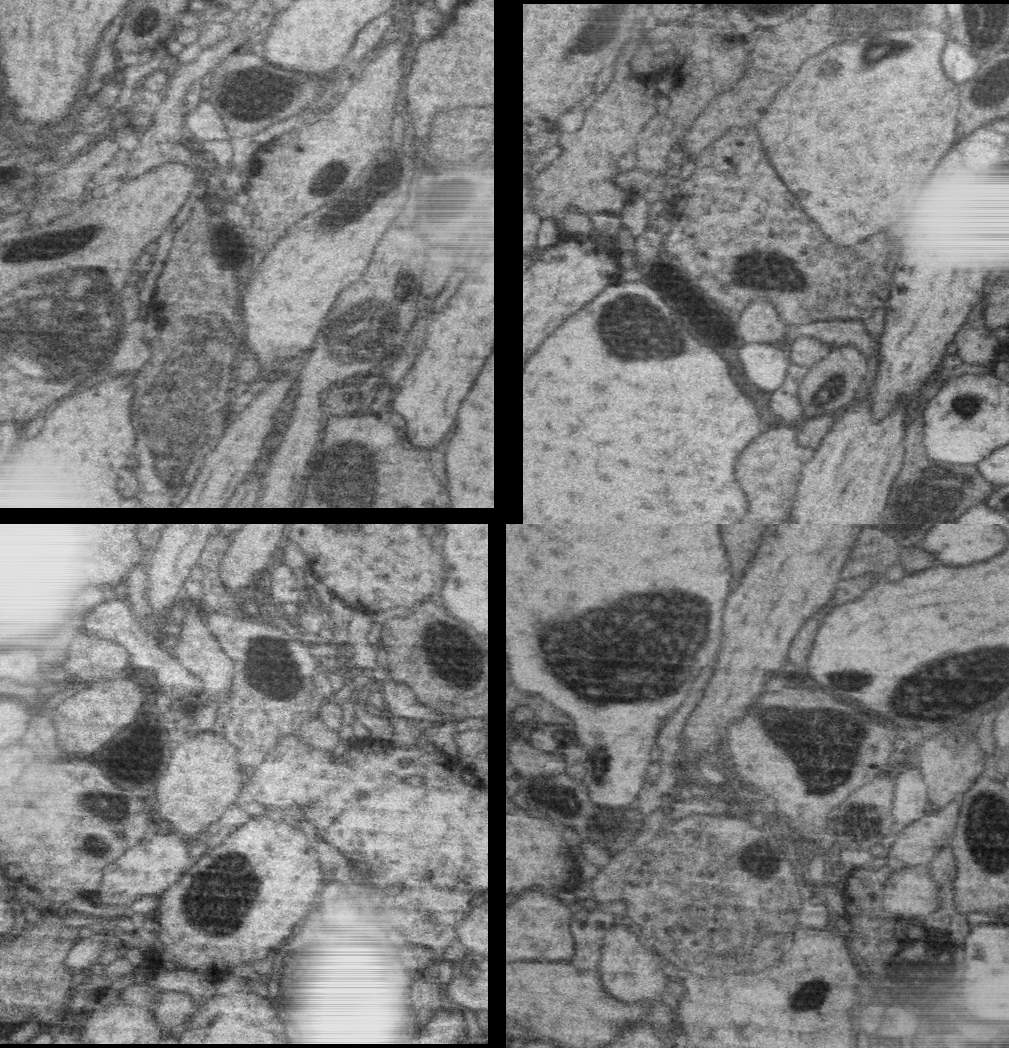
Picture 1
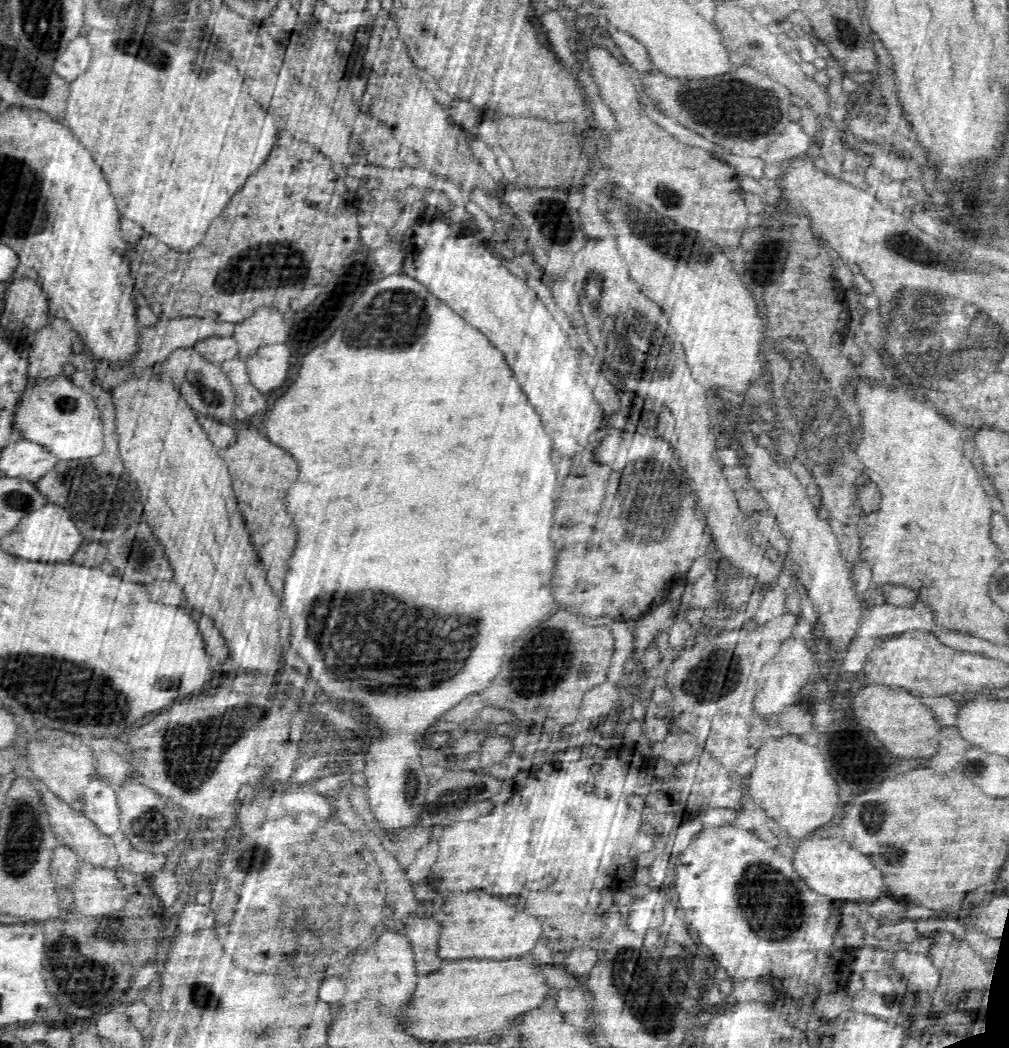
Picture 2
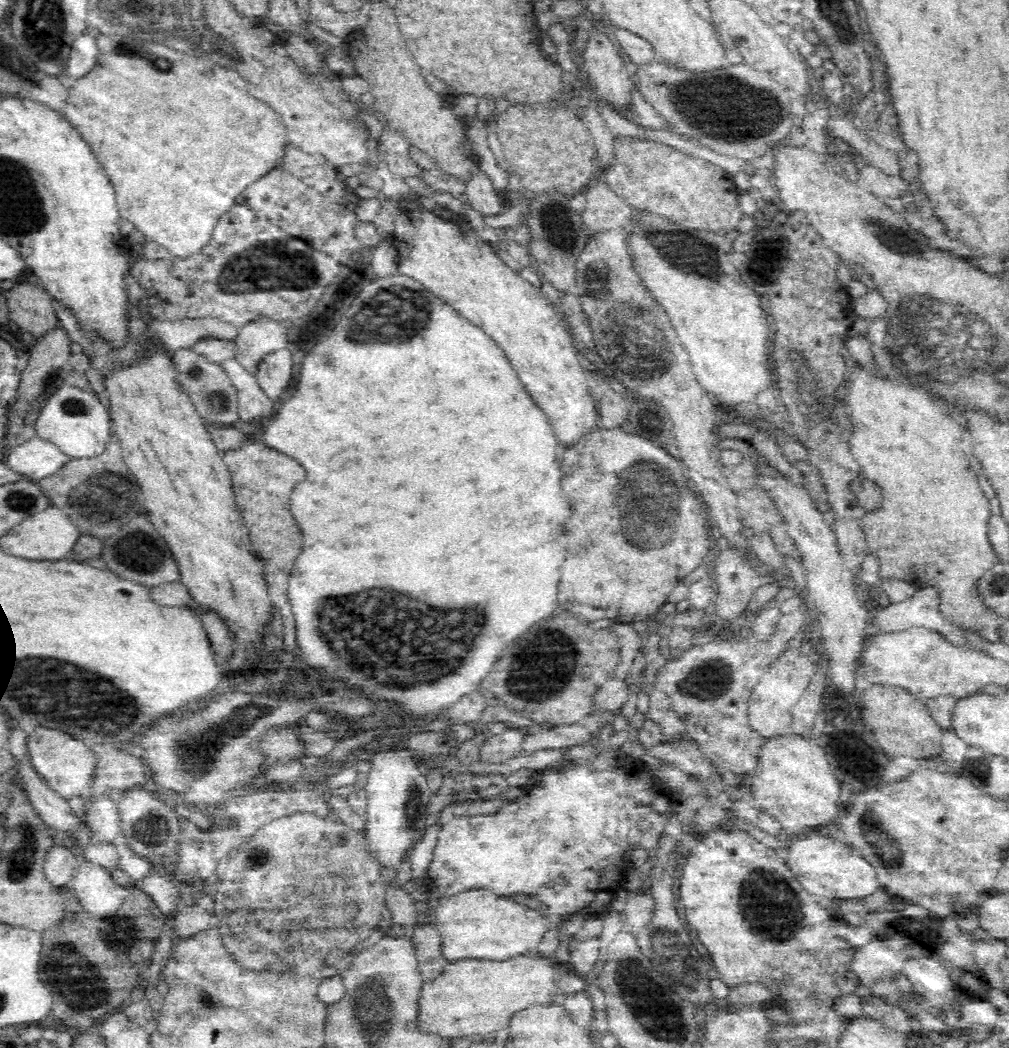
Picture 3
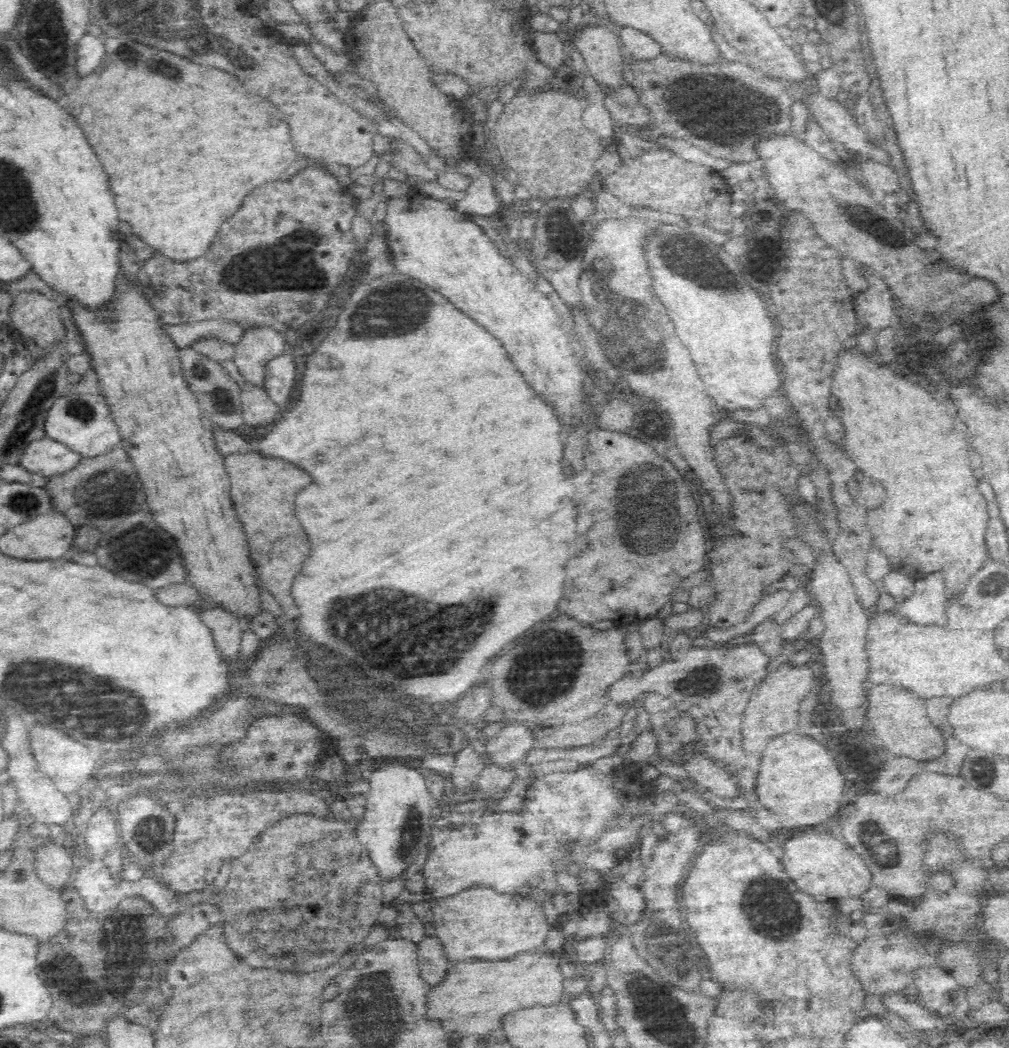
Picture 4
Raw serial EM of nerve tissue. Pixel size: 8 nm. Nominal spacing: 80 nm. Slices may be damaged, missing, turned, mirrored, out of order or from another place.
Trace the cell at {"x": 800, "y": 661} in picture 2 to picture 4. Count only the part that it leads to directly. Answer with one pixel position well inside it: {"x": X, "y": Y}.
{"x": 773, "y": 710}

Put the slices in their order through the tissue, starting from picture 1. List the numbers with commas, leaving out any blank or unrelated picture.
1, 2, 3, 4

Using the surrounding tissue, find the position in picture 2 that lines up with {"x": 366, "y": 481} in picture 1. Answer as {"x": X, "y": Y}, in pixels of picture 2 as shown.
{"x": 631, "y": 498}

